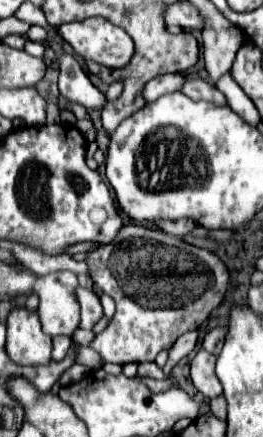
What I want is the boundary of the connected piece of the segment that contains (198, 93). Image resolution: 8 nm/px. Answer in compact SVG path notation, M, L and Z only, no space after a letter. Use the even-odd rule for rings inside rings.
M201 78L187 80L185 86L181 88L181 92L187 94L191 100L209 100L209 102L213 102L217 106L227 106L225 104L225 96L221 96L221 92L213 84L205 82Z

